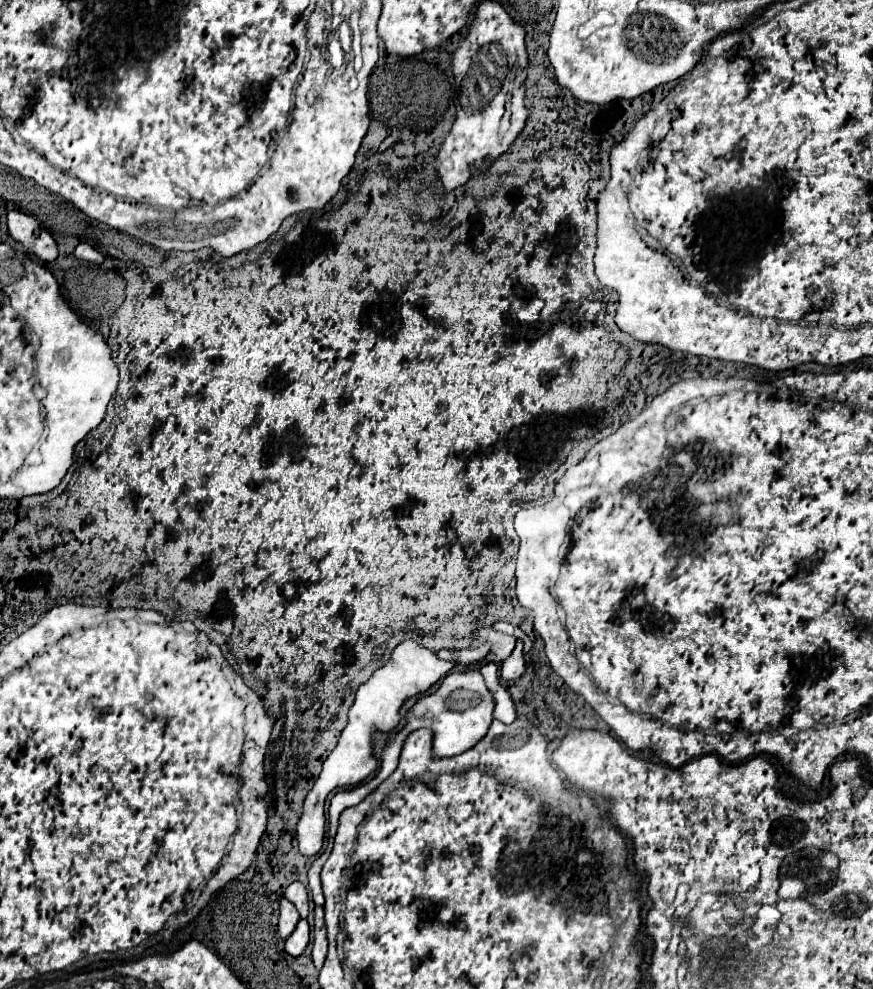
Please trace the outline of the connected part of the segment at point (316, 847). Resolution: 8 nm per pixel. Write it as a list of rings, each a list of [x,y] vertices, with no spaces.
[[[406,640],[398,644],[392,652],[392,658],[378,668],[368,682],[364,682],[356,692],[356,702],[350,708],[348,724],[340,732],[340,742],[330,752],[330,756],[324,760],[322,774],[318,776],[314,788],[310,790],[303,805],[302,816],[297,825],[297,842],[299,851],[304,856],[314,856],[320,852],[325,839],[326,818],[324,812],[324,800],[330,790],[334,788],[348,788],[362,782],[366,776],[370,776],[378,762],[372,756],[372,744],[370,744],[370,732],[372,730],[392,730],[398,724],[398,710],[402,702],[414,694],[426,692],[434,682],[438,682],[442,676],[446,676],[454,668],[454,662],[440,660],[432,650]]]

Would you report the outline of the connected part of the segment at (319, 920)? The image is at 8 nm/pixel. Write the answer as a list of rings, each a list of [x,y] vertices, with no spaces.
[[[316,906],[314,910],[314,946],[312,946],[312,960],[314,966],[320,970],[328,952],[328,938],[326,938],[326,926],[324,926],[324,908]]]

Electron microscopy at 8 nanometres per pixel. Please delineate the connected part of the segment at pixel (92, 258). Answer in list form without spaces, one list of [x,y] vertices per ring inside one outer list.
[[[80,242],[80,244],[74,248],[74,256],[76,256],[78,260],[92,262],[92,264],[102,264],[102,262],[104,262],[104,256],[102,256],[98,250],[94,250],[90,244],[86,244],[86,242]]]

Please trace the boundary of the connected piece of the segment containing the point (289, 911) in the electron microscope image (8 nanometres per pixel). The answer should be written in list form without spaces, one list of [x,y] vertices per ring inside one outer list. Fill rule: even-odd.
[[[282,898],[282,900],[280,900],[278,934],[280,934],[282,938],[288,938],[288,936],[294,932],[294,928],[296,928],[296,924],[298,924],[298,920],[300,920],[298,910],[296,910],[296,908],[286,900],[286,898]]]

